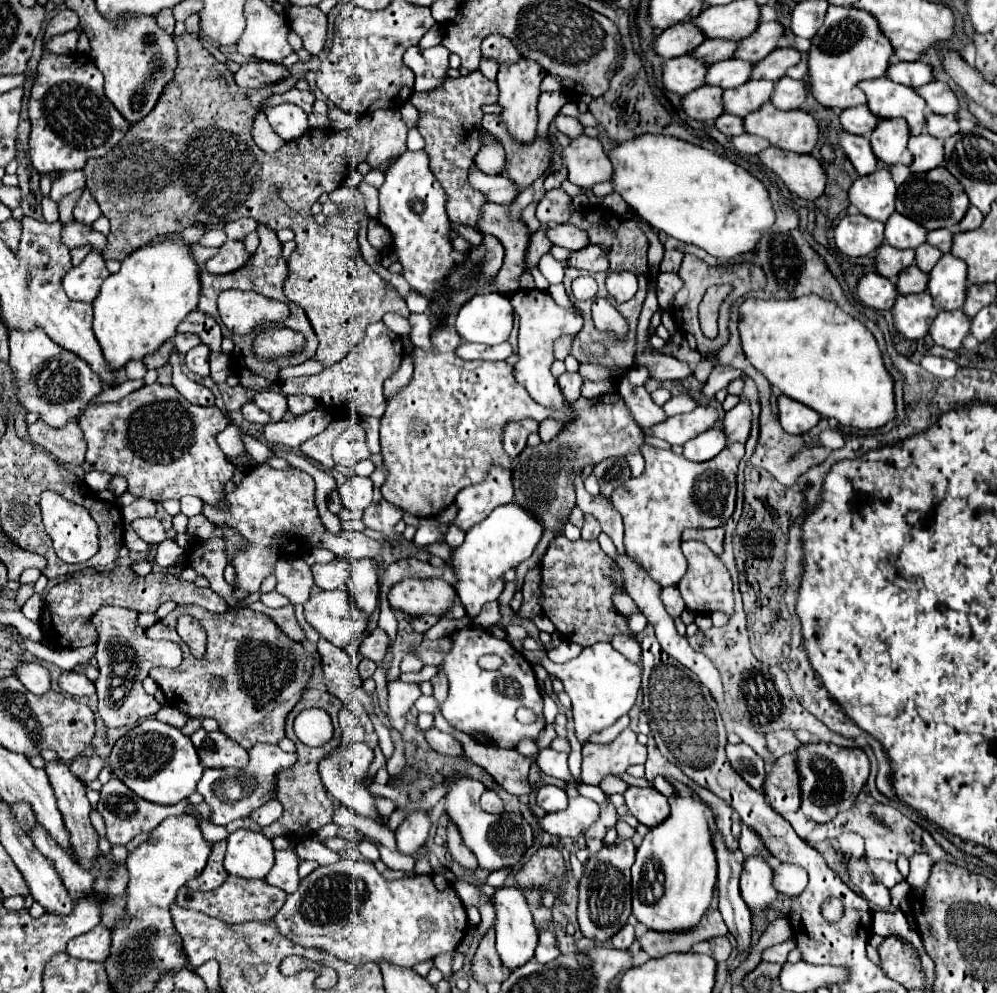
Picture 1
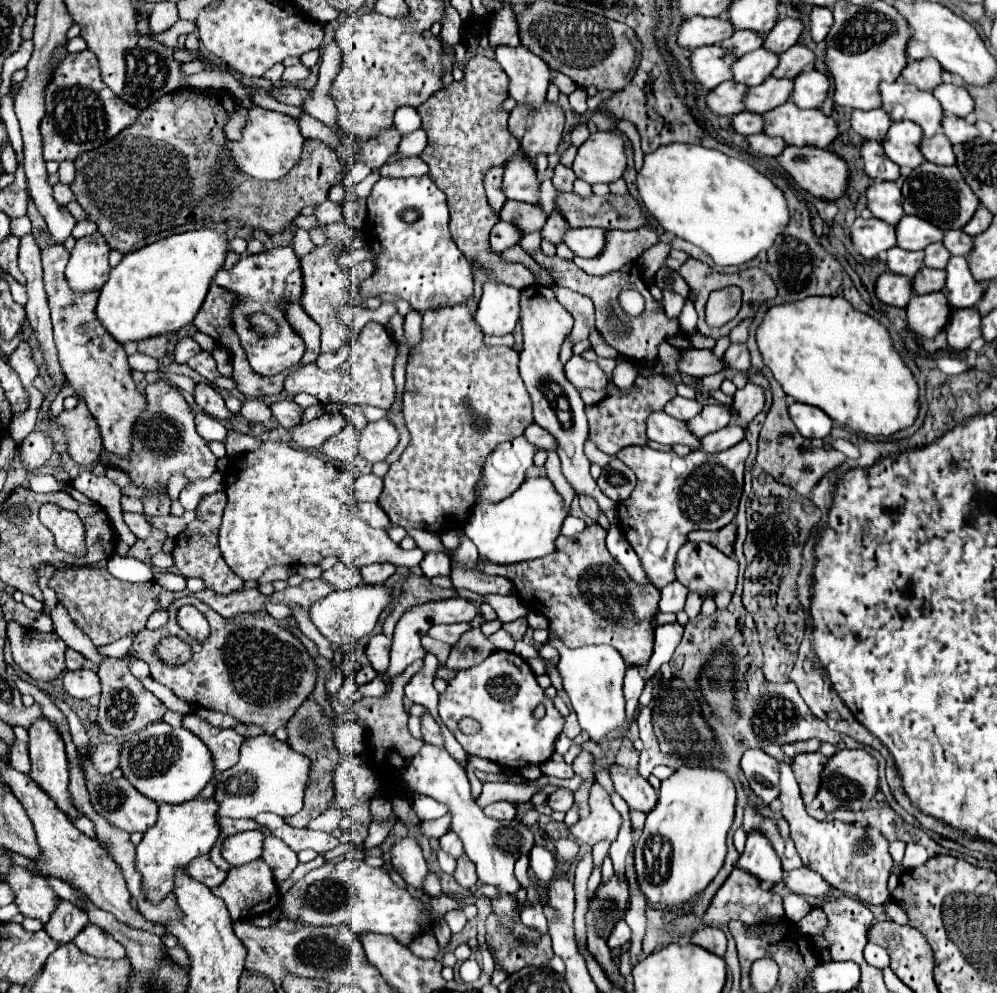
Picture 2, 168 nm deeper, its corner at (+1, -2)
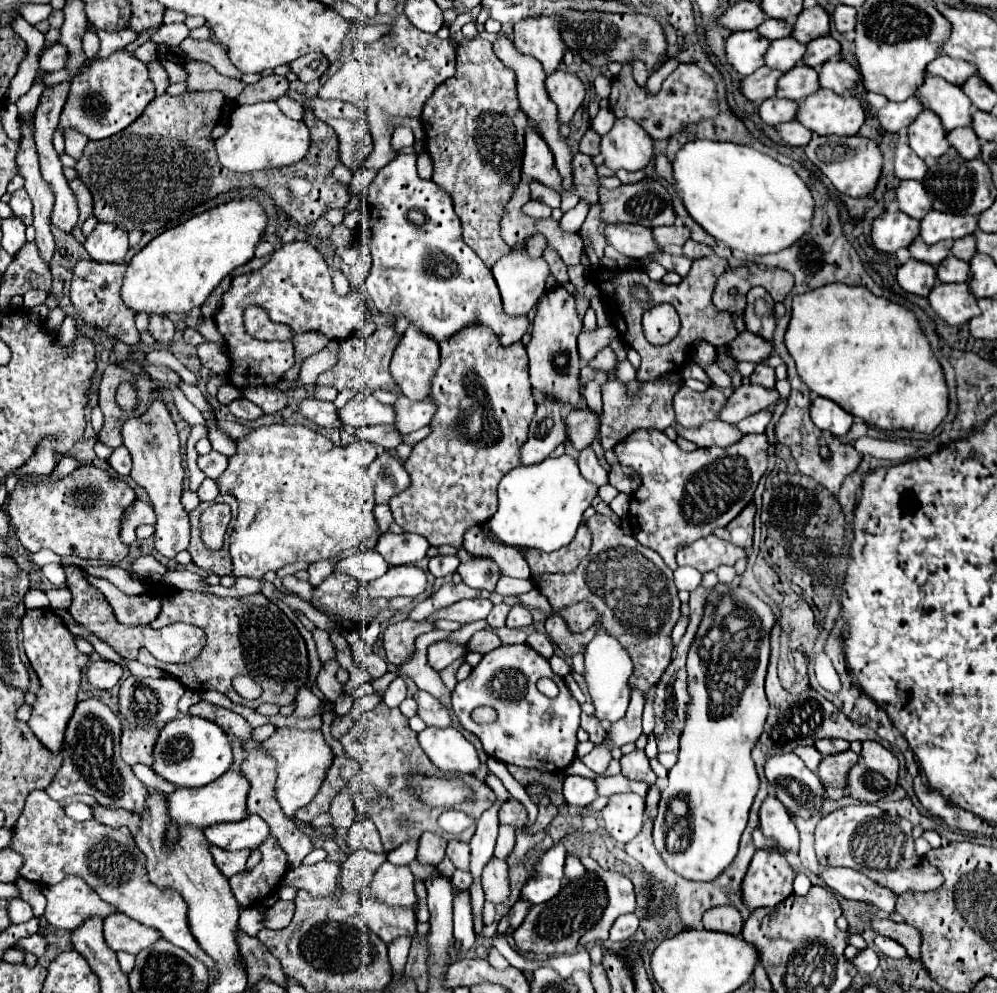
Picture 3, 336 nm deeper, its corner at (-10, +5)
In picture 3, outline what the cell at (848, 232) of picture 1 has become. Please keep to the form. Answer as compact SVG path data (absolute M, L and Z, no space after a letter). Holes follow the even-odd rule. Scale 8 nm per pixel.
M883 212L871 224L873 246L887 254L893 254L899 248L907 248L917 234L919 220L903 212Z

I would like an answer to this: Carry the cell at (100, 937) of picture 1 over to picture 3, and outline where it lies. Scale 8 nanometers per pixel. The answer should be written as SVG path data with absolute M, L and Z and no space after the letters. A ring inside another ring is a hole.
M115 912L105 918L103 936L111 950L125 950L129 954L139 954L155 940L159 940L159 932L155 928L147 928L121 912Z

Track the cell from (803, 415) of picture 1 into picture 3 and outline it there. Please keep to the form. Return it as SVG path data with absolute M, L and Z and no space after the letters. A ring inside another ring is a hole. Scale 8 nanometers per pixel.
M815 398L811 402L811 420L819 430L829 430L833 436L843 436L849 432L851 424L853 424L853 416L843 412L843 408L839 408L835 402L827 400L827 398Z

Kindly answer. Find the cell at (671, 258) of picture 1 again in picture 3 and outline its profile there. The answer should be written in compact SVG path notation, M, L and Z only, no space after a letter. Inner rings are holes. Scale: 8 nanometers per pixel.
M687 240L683 244L683 256L691 258L691 260L697 260L697 258L705 258L705 256L711 256L713 250L705 244L699 244L699 242L693 242L693 240Z

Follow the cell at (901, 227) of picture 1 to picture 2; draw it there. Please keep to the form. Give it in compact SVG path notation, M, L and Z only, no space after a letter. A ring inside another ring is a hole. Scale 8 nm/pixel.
M906 215L896 225L896 235L898 235L898 247L908 251L918 251L928 247L930 243L944 239L944 231L940 227L934 227L932 223L914 215Z

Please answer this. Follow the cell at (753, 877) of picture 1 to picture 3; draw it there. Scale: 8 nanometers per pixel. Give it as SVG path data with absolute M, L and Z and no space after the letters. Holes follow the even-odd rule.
M767 796L759 810L759 828L765 838L775 840L779 852L797 852L799 850L799 832L789 816L789 812L779 804L777 798Z

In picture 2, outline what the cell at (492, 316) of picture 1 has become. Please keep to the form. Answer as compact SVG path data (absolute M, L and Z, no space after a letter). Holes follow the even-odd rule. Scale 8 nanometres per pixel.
M484 283L476 323L484 335L508 335L520 317L520 289L504 283Z

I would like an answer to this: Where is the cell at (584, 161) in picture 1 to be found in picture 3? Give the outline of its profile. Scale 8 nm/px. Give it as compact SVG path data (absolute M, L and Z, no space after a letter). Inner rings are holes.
M619 118L601 138L601 156L611 172L621 168L629 172L643 170L653 158L653 142L639 124L629 118Z

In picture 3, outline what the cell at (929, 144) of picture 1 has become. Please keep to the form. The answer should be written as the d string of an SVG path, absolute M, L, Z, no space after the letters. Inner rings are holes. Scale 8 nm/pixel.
M955 128L955 130L947 132L947 142L959 152L959 156L963 160L977 158L979 148L981 148L981 140L975 136L975 132L971 128Z

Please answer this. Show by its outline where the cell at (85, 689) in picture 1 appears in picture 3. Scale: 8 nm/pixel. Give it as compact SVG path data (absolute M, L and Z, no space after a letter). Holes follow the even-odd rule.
M97 660L87 668L87 680L97 690L111 690L121 680L123 668L119 664Z

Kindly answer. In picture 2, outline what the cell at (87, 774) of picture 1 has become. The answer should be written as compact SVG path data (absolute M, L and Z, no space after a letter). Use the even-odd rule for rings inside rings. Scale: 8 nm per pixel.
M100 743L92 751L94 765L100 773L112 773L120 763L120 745L116 743Z

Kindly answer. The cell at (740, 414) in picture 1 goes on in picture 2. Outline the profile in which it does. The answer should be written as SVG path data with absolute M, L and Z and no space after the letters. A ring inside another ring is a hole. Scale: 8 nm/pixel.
M746 383L744 389L738 389L734 395L734 409L742 421L750 423L764 409L764 389L756 383Z

